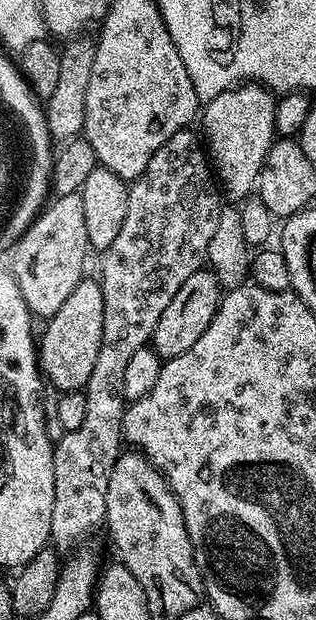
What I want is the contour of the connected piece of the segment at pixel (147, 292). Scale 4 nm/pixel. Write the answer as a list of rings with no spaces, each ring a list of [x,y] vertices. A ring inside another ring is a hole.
[[[191,128],[178,130],[176,134],[169,136],[169,140],[165,140],[165,144],[161,144],[161,148],[153,152],[153,160],[149,160],[145,172],[141,172],[141,176],[130,183],[129,208],[125,208],[125,224],[121,224],[121,232],[117,232],[113,244],[109,244],[109,248],[102,255],[101,281],[105,300],[105,324],[101,332],[101,352],[97,352],[93,373],[89,375],[89,380],[82,389],[85,396],[85,421],[81,428],[60,433],[54,443],[50,545],[63,556],[70,555],[82,543],[79,541],[98,522],[100,525],[107,517],[105,492],[109,492],[109,472],[113,472],[113,464],[119,459],[125,446],[123,417],[129,405],[123,397],[125,368],[130,358],[152,341],[152,334],[161,312],[168,307],[177,290],[189,276],[204,269],[207,262],[209,240],[213,240],[213,231],[217,229],[221,194],[213,177],[208,152],[200,135],[195,135],[193,131]]]

